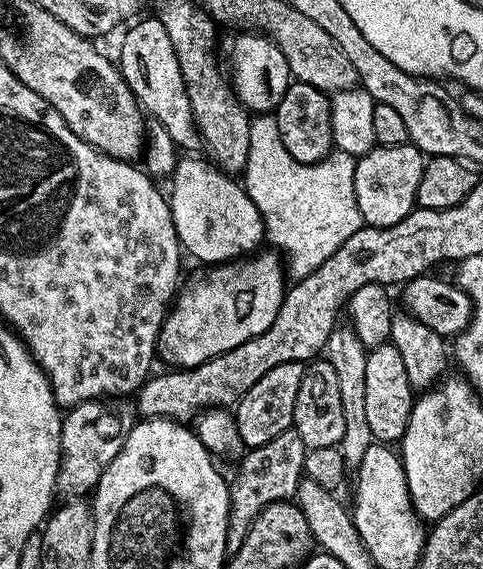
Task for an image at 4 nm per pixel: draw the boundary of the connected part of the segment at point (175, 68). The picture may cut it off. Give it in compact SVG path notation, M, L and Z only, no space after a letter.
M156 17L138 18L133 28L121 43L119 70L121 78L127 81L131 93L143 108L144 114L155 121L156 126L167 129L178 148L193 153L202 146L201 134L197 132L197 122L191 111L191 101L187 97L187 85L183 79L183 69L179 67L179 57L175 55L175 45L167 37L167 29Z

